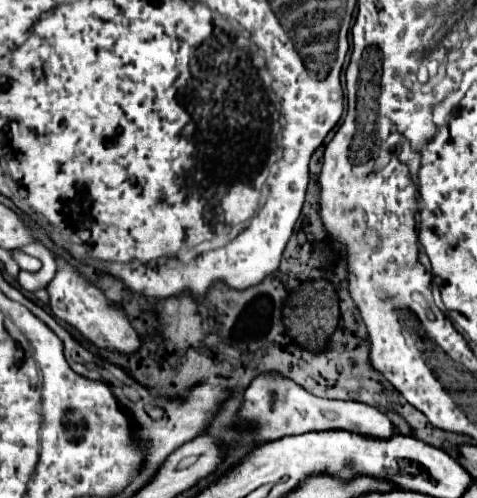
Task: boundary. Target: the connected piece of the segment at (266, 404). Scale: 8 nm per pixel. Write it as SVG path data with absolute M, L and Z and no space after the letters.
M263 372L249 384L239 414L247 422L251 422L257 428L259 438L267 442L313 430L351 430L375 438L389 438L395 434L395 428L385 412L363 402L317 398L279 372Z

